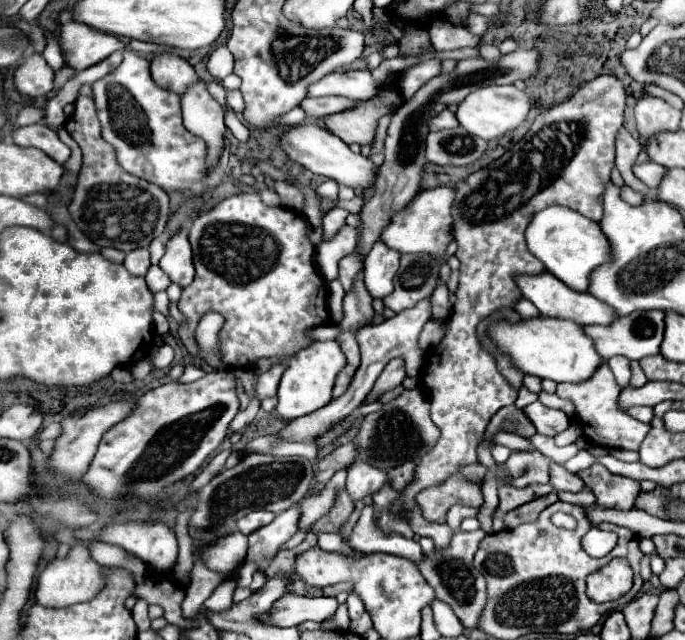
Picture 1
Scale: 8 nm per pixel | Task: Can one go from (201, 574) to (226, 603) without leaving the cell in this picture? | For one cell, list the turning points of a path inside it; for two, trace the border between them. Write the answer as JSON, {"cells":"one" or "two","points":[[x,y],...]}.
{"cells":"two","points":[[203,610],[204,601],[214,593],[214,589],[232,577]]}

